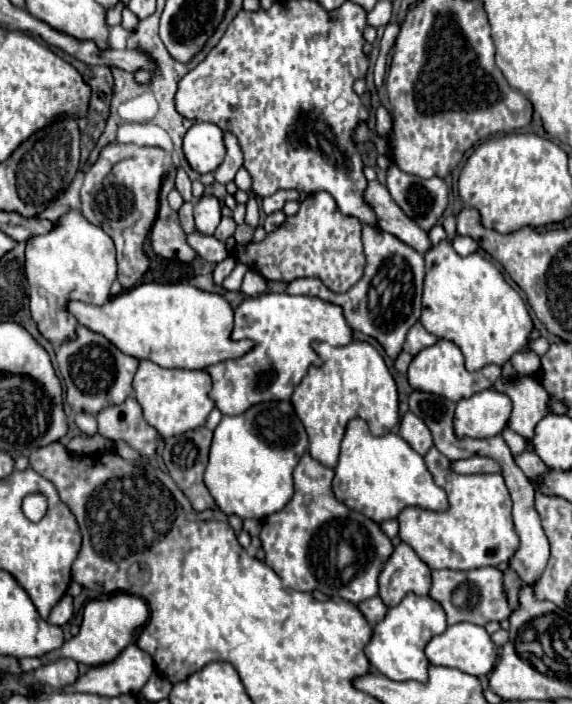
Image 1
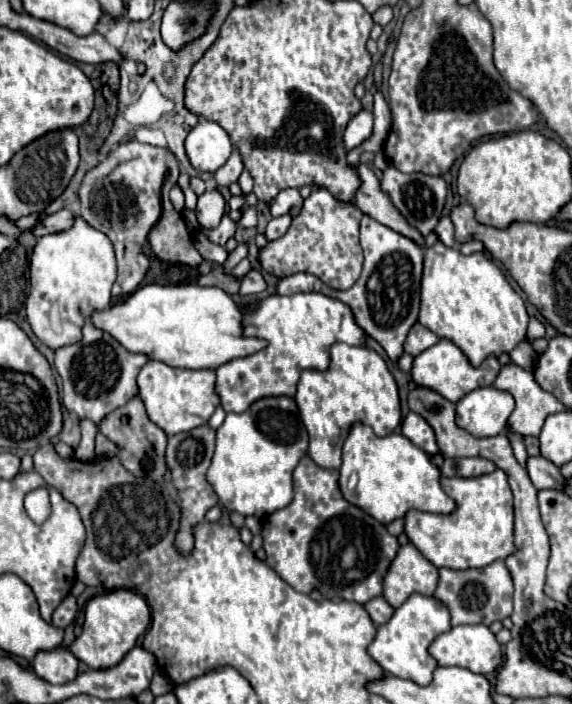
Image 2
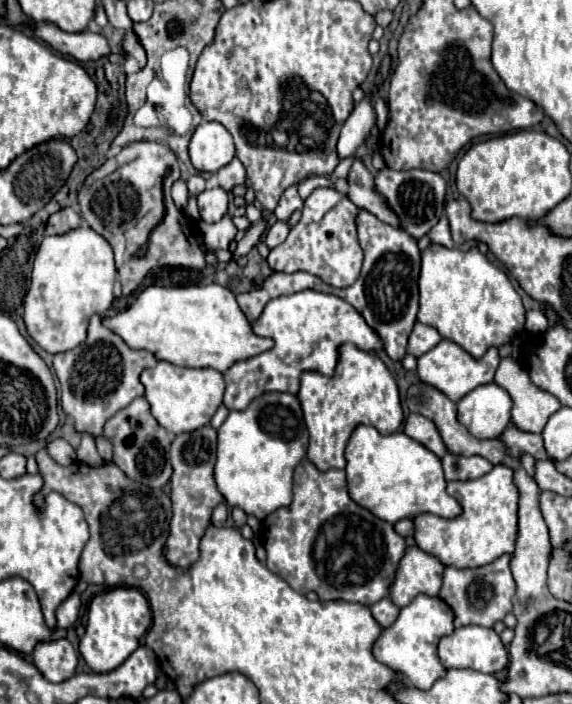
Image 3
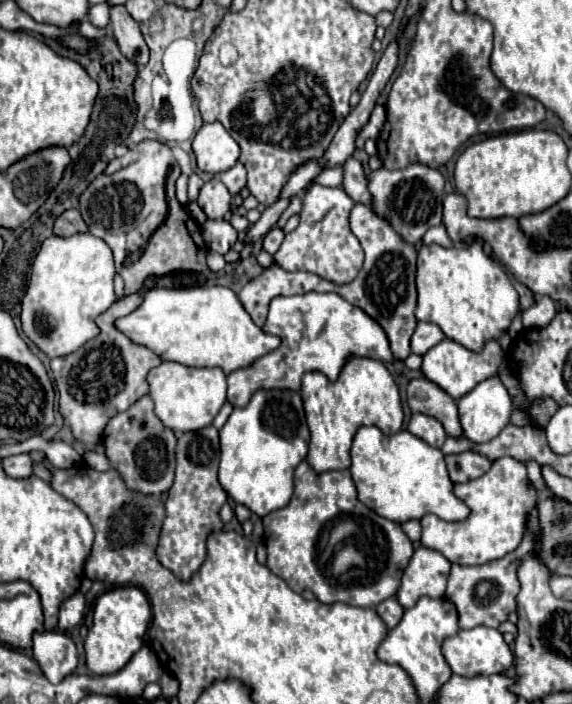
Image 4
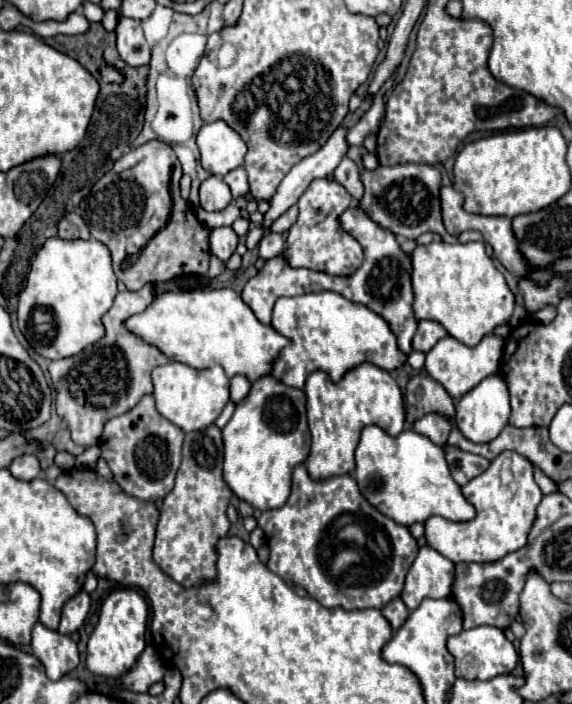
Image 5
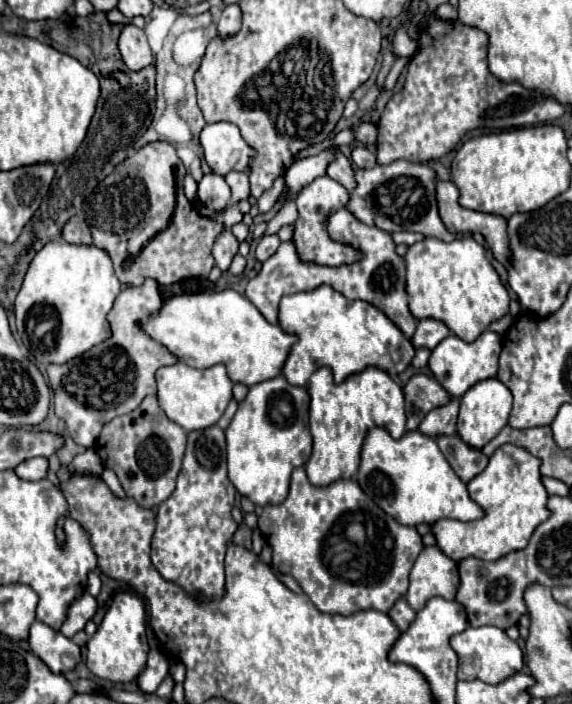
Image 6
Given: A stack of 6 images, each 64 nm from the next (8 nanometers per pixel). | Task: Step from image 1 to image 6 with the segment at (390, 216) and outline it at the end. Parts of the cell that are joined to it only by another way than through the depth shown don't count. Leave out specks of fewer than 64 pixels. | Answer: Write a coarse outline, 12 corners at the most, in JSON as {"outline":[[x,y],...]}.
{"outline":[[342,152],[334,154],[326,174],[352,190],[352,164]]}

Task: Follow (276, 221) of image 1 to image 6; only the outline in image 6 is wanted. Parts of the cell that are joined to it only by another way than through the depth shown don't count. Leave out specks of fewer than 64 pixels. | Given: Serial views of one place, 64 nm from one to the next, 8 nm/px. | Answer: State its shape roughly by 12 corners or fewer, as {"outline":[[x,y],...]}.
{"outline":[[262,236],[256,246],[256,258],[260,262],[278,250],[280,240],[274,236]]}

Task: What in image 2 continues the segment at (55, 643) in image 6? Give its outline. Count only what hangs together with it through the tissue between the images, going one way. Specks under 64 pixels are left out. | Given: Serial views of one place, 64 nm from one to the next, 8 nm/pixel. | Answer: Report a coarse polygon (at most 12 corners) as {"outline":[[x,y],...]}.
{"outline":[[66,646],[40,650],[32,670],[50,684],[76,678],[78,658]]}

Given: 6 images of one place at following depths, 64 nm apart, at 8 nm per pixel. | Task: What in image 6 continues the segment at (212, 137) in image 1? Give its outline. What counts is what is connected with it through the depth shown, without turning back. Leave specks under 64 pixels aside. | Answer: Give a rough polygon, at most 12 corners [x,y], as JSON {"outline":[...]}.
{"outline":[[230,122],[200,134],[212,172],[250,172],[256,152]]}

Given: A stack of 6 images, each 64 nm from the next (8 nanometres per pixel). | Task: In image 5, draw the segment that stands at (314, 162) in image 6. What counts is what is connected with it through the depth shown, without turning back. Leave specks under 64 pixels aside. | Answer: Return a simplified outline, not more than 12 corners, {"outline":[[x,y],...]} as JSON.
{"outline":[[346,128],[302,158],[280,182],[262,226],[268,228],[344,158]]}

